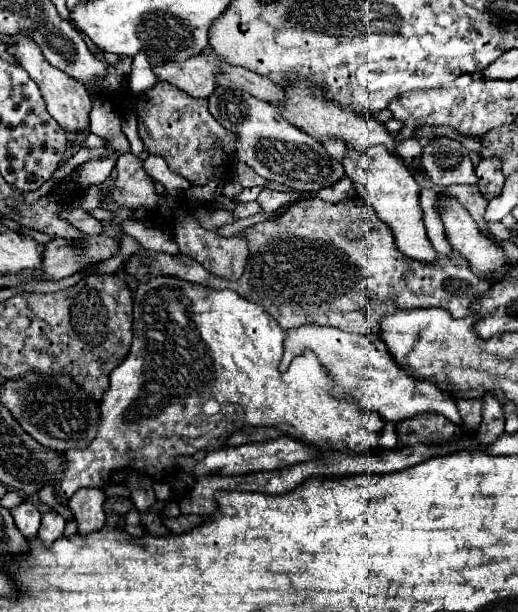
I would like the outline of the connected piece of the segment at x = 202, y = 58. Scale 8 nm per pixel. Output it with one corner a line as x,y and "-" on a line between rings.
215,53
197,55
187,61
165,61
161,67
153,67
153,73
191,97
209,97
217,87
215,71
219,63
223,63
223,59

